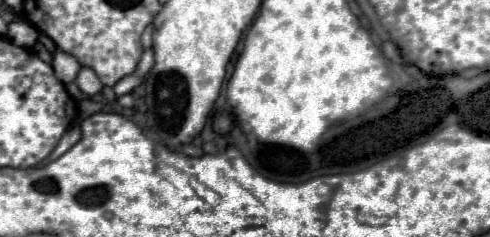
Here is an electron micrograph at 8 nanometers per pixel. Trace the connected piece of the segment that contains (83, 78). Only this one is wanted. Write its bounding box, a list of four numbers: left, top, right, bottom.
[76,68,102,96]

